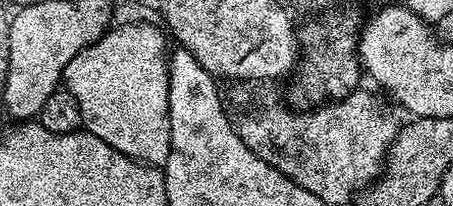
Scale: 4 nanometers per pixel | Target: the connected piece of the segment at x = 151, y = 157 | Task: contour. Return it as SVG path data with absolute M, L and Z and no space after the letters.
M133 22L117 24L97 40L94 44L81 50L80 53L72 57L70 63L65 67L63 74L63 86L68 93L74 95L78 102L79 111L82 114L82 127L85 132L102 139L110 147L120 151L130 158L134 158L143 164L163 166L163 163L169 157L170 151L170 119L169 119L169 67L168 67L168 46L166 47L167 34L165 35L151 22Z

